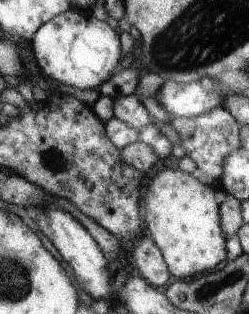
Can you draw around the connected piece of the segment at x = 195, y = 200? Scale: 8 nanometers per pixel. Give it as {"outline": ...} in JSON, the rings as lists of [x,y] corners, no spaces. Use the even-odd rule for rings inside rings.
{"outline":[[[163,170],[145,189],[145,233],[159,247],[175,279],[191,280],[195,274],[215,270],[227,258],[225,233],[219,218],[215,190],[181,170]]]}

